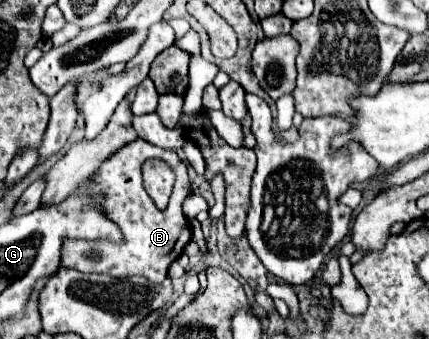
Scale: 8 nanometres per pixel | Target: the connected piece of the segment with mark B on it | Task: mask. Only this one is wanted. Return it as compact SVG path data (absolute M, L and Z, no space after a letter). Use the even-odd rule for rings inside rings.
M136 139L130 145L124 145L124 149L118 149L118 153L110 155L106 163L100 165L98 173L94 177L86 179L76 189L76 195L100 195L98 203L102 211L122 229L122 243L108 243L108 241L78 241L78 239L68 239L62 243L62 265L68 269L78 269L82 273L106 273L114 277L130 277L130 275L142 275L154 283L160 283L168 275L168 267L174 259L180 257L184 251L186 243L192 237L190 223L182 213L182 201L190 193L190 181L186 173L186 163L176 155L176 151L168 149L158 149L150 145L144 139ZM150 157L160 157L166 161L174 173L176 173L176 185L174 185L174 199L170 199L168 207L164 211L158 211L144 191L142 185L142 163ZM88 251L100 253L98 261L90 261L86 255Z

